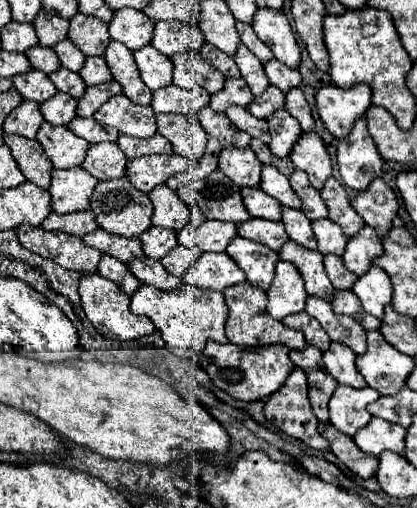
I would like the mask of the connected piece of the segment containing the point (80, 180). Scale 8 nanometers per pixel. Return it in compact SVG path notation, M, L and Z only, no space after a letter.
M72 167L72 169L54 169L52 171L52 209L54 213L74 213L74 211L88 211L90 197L98 185L86 169Z

